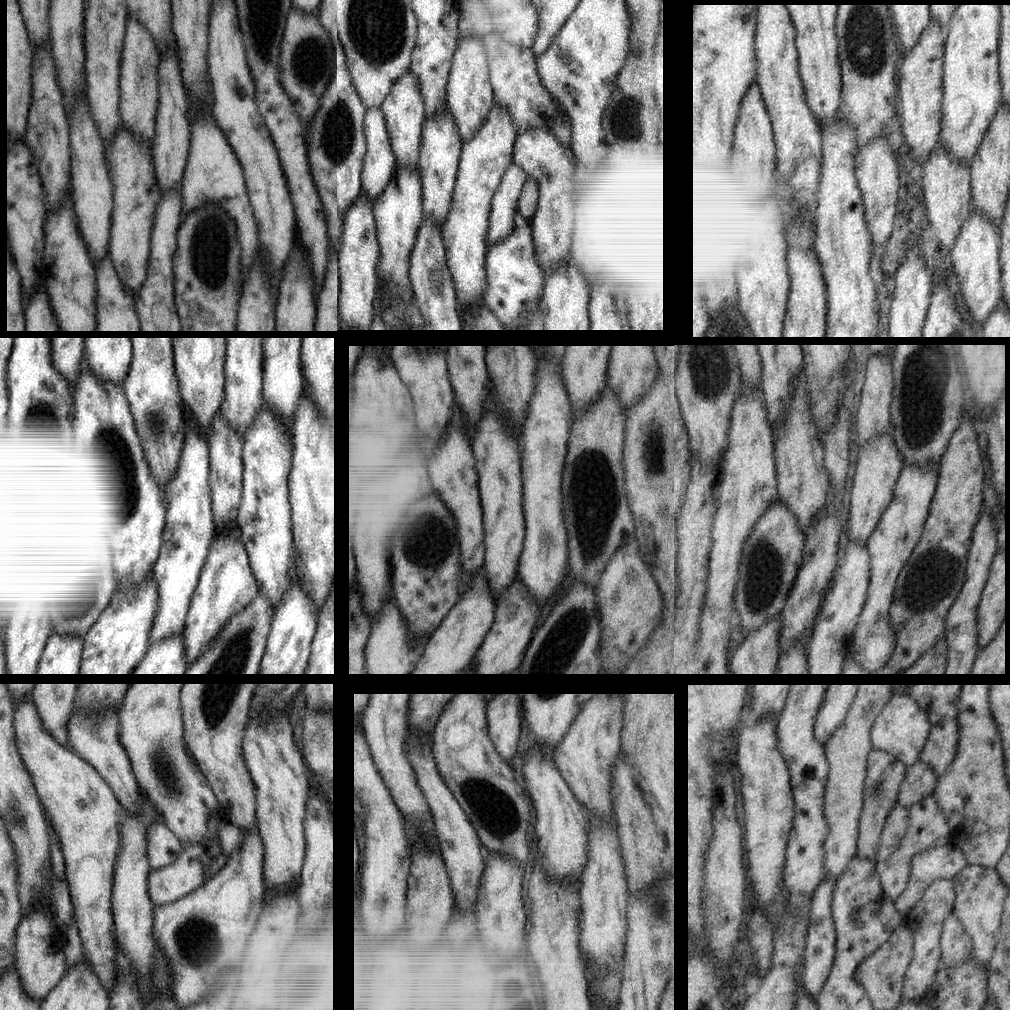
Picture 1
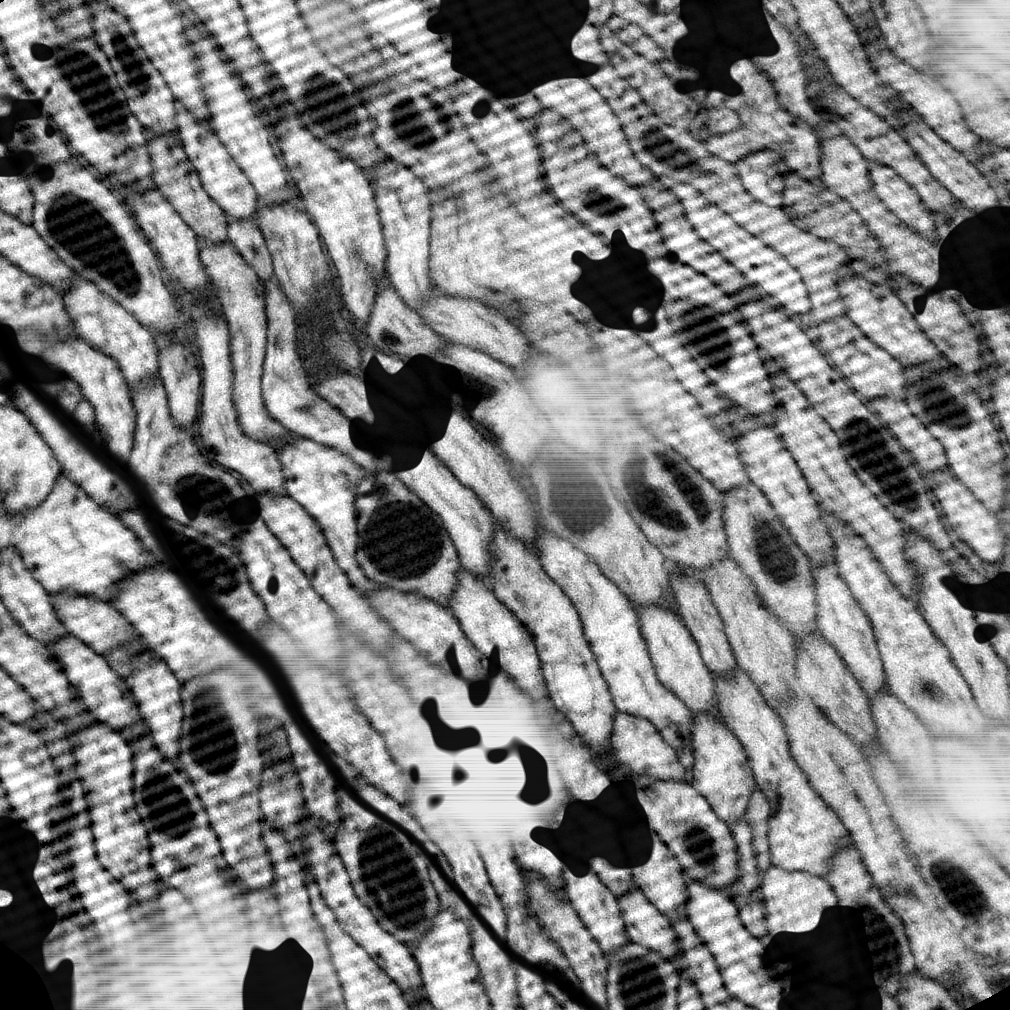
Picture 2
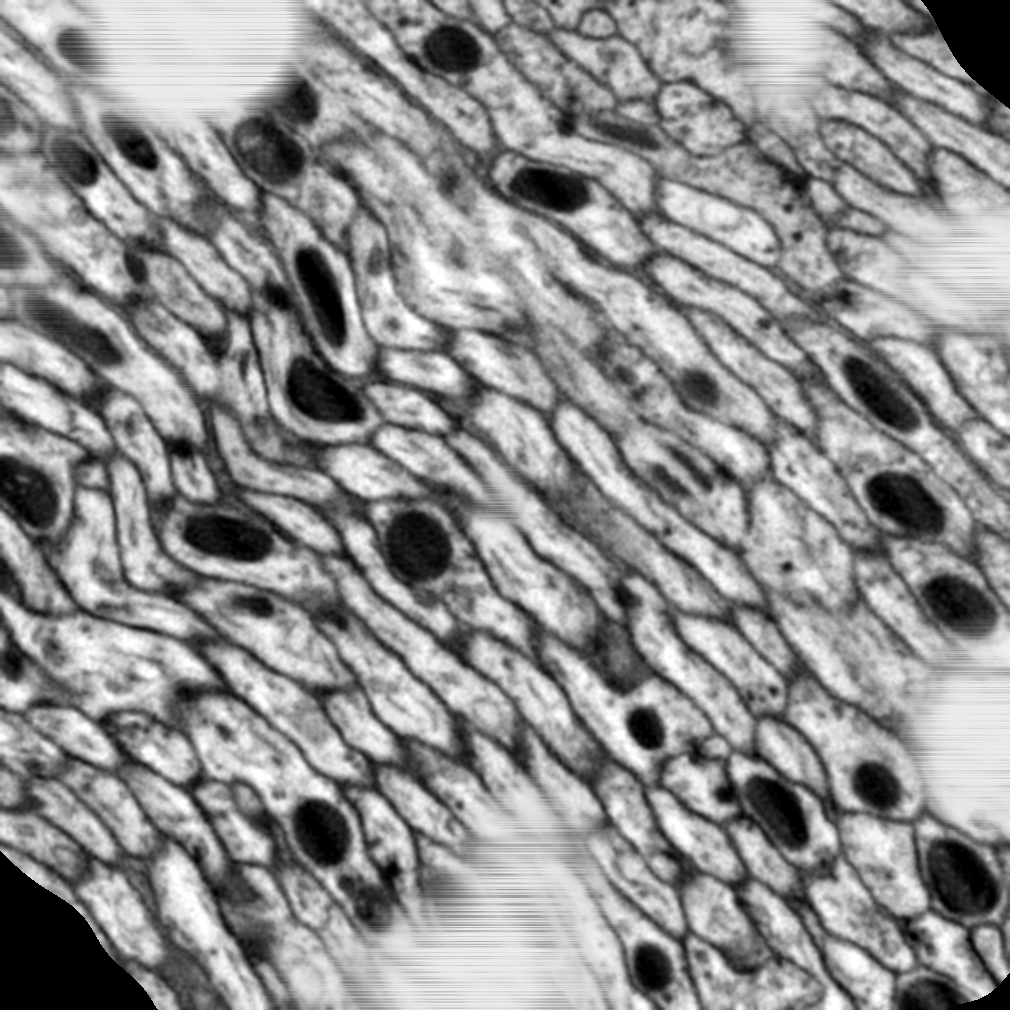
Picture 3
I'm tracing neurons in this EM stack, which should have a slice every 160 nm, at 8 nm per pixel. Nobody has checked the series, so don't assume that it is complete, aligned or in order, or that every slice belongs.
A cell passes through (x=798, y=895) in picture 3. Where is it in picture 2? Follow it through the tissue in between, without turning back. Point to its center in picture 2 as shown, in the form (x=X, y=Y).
(x=655, y=871)

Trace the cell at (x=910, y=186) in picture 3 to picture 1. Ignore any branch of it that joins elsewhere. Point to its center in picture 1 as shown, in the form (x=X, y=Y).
(x=999, y=596)

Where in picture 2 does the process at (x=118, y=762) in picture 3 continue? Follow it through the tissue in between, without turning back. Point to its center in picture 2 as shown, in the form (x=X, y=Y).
(x=30, y=604)

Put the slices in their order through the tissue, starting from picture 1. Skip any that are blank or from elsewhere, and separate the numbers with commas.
1, 2, 3

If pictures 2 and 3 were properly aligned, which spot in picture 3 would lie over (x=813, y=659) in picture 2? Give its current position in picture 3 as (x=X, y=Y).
(x=839, y=594)

